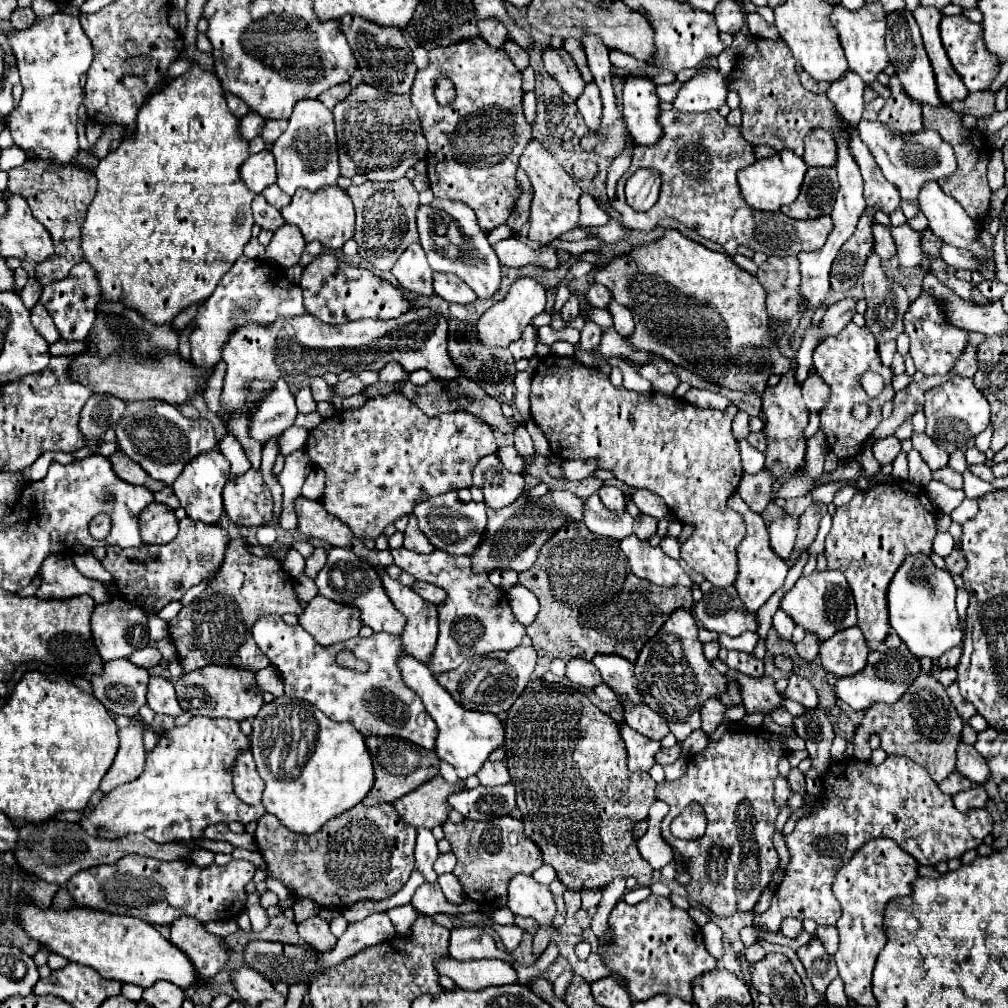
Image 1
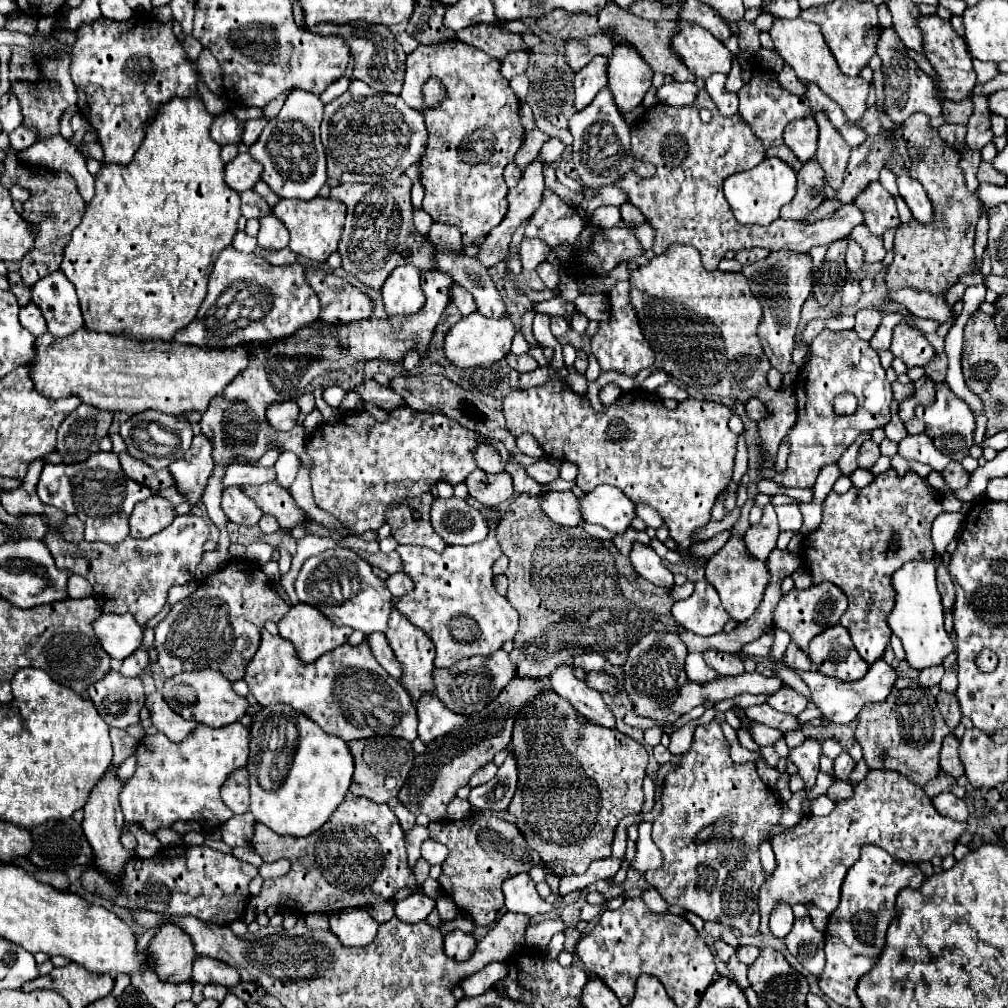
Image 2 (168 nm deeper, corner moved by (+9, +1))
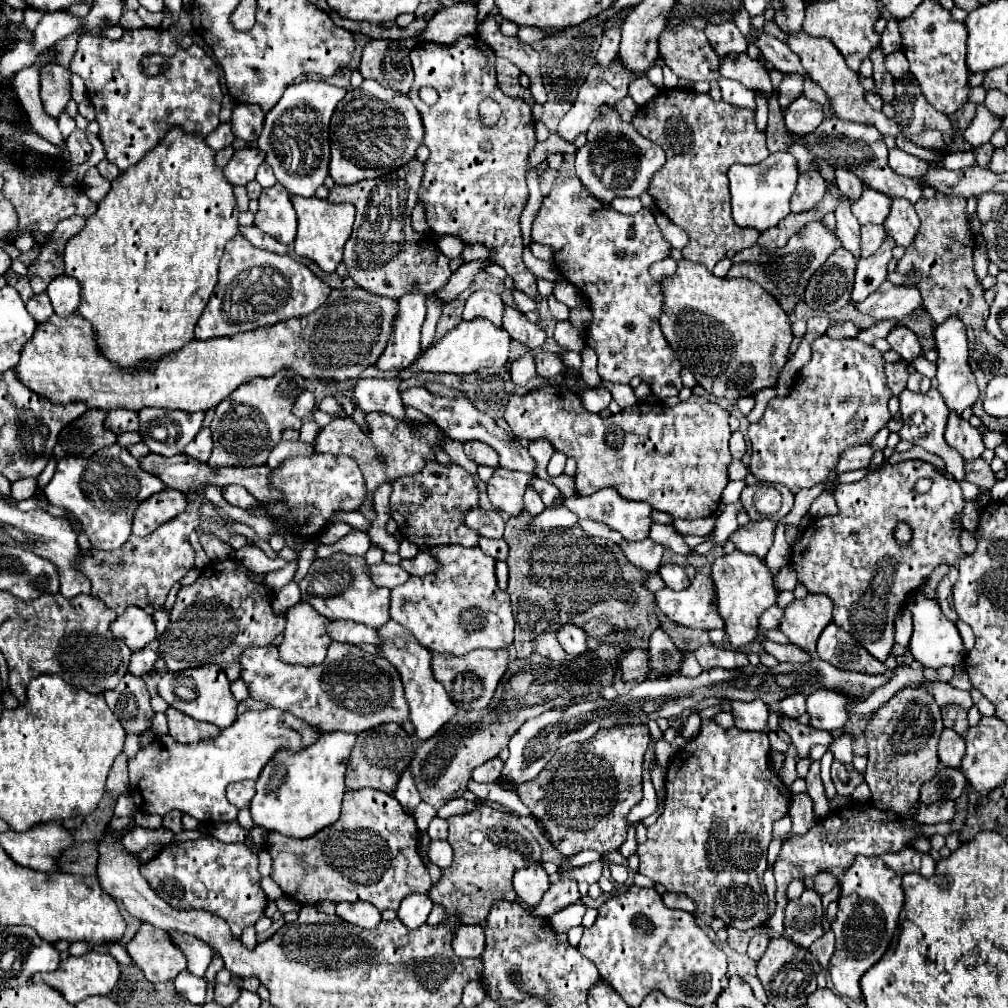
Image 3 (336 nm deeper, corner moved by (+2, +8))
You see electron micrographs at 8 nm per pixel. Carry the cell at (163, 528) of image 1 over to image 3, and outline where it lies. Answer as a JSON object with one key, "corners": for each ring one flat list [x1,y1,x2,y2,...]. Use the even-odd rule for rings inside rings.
{"corners":[[166,488,162,492,156,492,154,496,146,498,134,512,134,526,132,534,146,536,154,532,160,524,172,520,180,512,184,512,188,506,188,498,180,490]]}

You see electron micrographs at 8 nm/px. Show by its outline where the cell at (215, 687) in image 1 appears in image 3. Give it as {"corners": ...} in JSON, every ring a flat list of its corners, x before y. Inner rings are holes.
{"corners":[[206,664,200,668,188,668,182,672,166,672,158,682,158,694,176,710,186,712,194,720,206,720,218,728,230,726,238,716,238,702,230,692,230,680,222,668,216,664]]}

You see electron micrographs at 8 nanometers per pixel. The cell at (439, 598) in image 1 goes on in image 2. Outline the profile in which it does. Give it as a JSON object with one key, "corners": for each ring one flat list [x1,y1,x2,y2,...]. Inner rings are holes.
{"corners":[[395,573,395,575,389,575,389,577,385,579,385,585,387,585,387,589,391,591,391,595,393,595,395,599,401,597,401,595,405,595,407,591,413,589,413,583,411,583,411,579,409,579,407,573]]}

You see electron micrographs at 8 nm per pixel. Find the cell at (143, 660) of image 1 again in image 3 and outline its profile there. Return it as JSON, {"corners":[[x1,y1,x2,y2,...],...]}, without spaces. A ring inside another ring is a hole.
{"corners":[[142,648,138,652,132,652,132,658,130,658,130,666,128,670,136,676,142,676,146,672,150,672,154,668,154,662,158,658,158,652,154,652,152,648]]}

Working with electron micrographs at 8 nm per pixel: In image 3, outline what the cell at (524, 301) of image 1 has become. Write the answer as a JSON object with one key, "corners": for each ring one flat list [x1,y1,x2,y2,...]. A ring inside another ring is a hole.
{"corners":[[474,318,474,320,462,320,454,330,450,330,440,342,432,344,428,350,422,352,416,364,412,368,401,370,402,378,409,379,418,370,430,370,430,372,454,372,454,374,470,374,484,366,504,366,508,362,510,352,510,334,502,326,494,326,486,318]]}

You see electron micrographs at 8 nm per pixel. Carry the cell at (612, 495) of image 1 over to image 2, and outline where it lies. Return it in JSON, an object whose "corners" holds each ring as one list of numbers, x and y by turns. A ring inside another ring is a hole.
{"corners":[[599,485,591,493,583,495,579,499,579,509,583,511,585,521,597,523,615,535,625,533,637,517,635,505,611,485]]}

